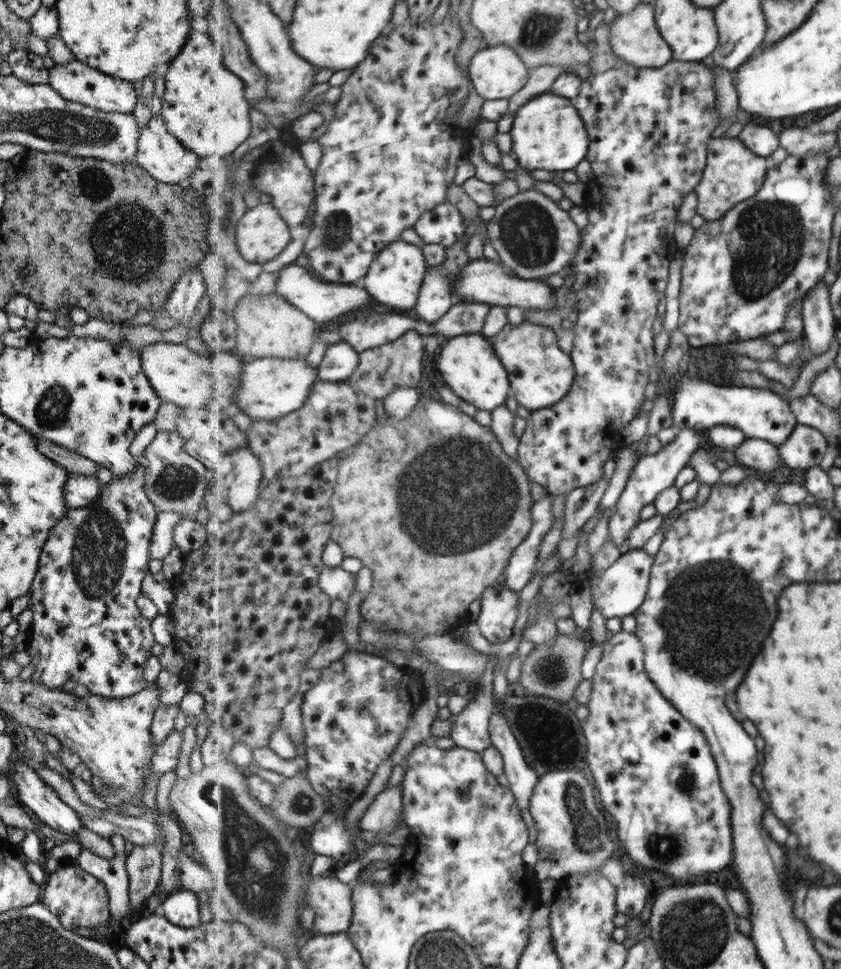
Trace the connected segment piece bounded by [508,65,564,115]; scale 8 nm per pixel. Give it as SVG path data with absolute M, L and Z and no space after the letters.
M545 65L530 69L528 84L525 85L515 97L510 98L508 112L515 115L517 111L532 98L543 93L551 92L553 84L555 84L557 78L562 75L562 72L564 72L564 70L560 66L555 65Z

